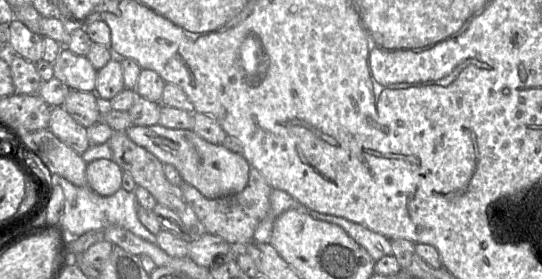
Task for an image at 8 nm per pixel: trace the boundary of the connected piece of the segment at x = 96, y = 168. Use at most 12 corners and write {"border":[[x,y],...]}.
{"border":[[113,160],[87,164],[88,187],[102,197],[121,188]]}

